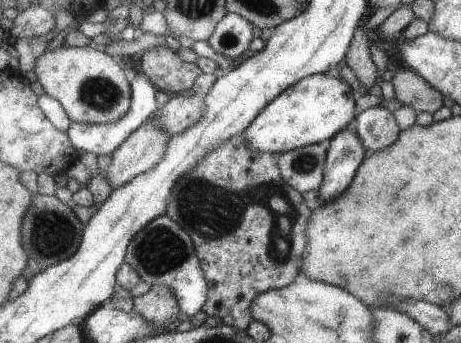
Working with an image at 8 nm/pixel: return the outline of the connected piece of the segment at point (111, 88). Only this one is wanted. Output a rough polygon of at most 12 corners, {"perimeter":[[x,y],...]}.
{"perimeter":[[61,45],[37,60],[72,122],[113,124],[132,107],[119,58]]}

